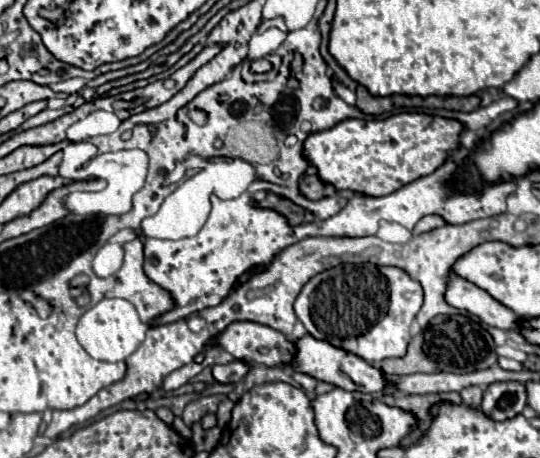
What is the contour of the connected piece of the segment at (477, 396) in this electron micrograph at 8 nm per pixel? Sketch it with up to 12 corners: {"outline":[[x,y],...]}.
{"outline":[[469,386],[461,392],[463,404],[479,408],[483,392],[477,386]]}

